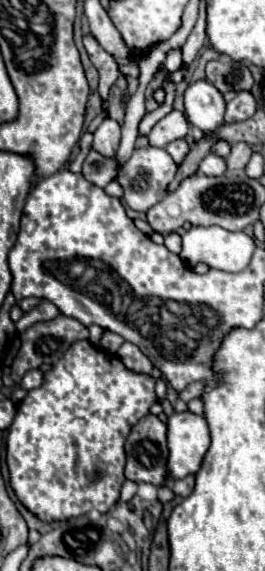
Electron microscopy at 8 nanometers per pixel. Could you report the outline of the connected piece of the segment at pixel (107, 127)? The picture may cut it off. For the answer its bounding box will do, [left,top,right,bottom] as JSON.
[93,118,121,158]

